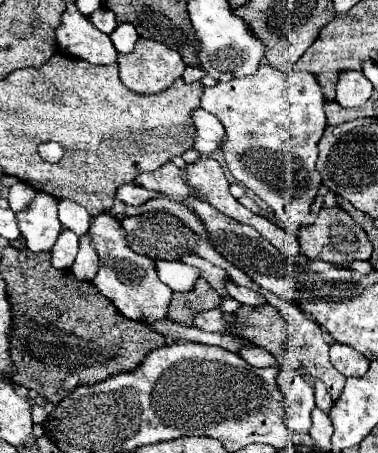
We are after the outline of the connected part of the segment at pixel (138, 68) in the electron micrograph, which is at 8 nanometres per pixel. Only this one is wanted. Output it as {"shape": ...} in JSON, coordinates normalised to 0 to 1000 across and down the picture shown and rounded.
{"shape":[[[370,84],[360,93],[354,115],[312,124],[317,177],[354,203],[429,203],[455,185],[455,177],[476,172],[492,141],[455,106]]]}

